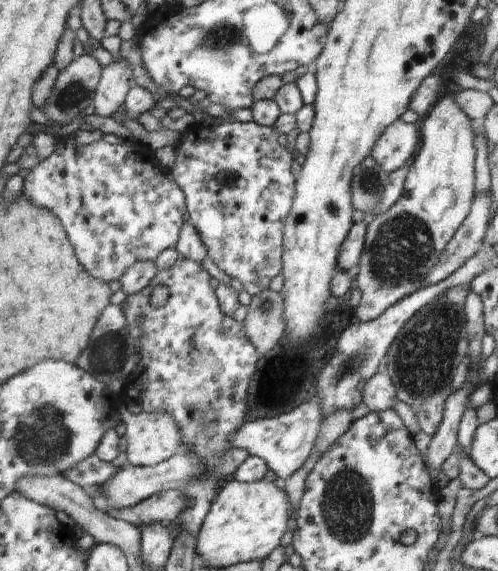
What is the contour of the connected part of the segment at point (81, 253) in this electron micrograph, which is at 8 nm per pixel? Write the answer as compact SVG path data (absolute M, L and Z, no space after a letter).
M68 136L59 137L54 152L52 152L46 160L37 164L25 179L23 179L22 194L39 207L51 210L60 219L60 222L68 235L71 247L74 249L76 258L80 261L83 269L86 270L90 276L105 283L112 282L112 280L119 280L121 274L126 271L131 264L134 264L134 262L155 261L156 257L162 251L174 247L184 222L186 201L182 189L176 184L176 181L170 178L168 171L163 167L158 167L158 164L154 164L152 160L148 160L146 150L148 150L148 148L140 146L138 142L133 142L133 140L125 140L121 144L116 145L110 144L104 139L100 139L99 141L93 141L87 145L81 145L80 143L77 143L74 138L68 138Z

